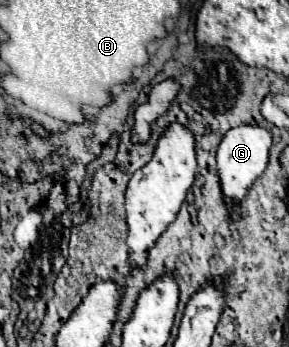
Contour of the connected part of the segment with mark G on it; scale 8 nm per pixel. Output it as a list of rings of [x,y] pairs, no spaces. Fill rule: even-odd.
[[[241,125],[227,131],[217,151],[217,171],[219,171],[219,181],[221,181],[221,197],[225,205],[231,205],[233,209],[241,207],[245,193],[267,167],[269,147],[271,147],[271,133],[263,127]]]

